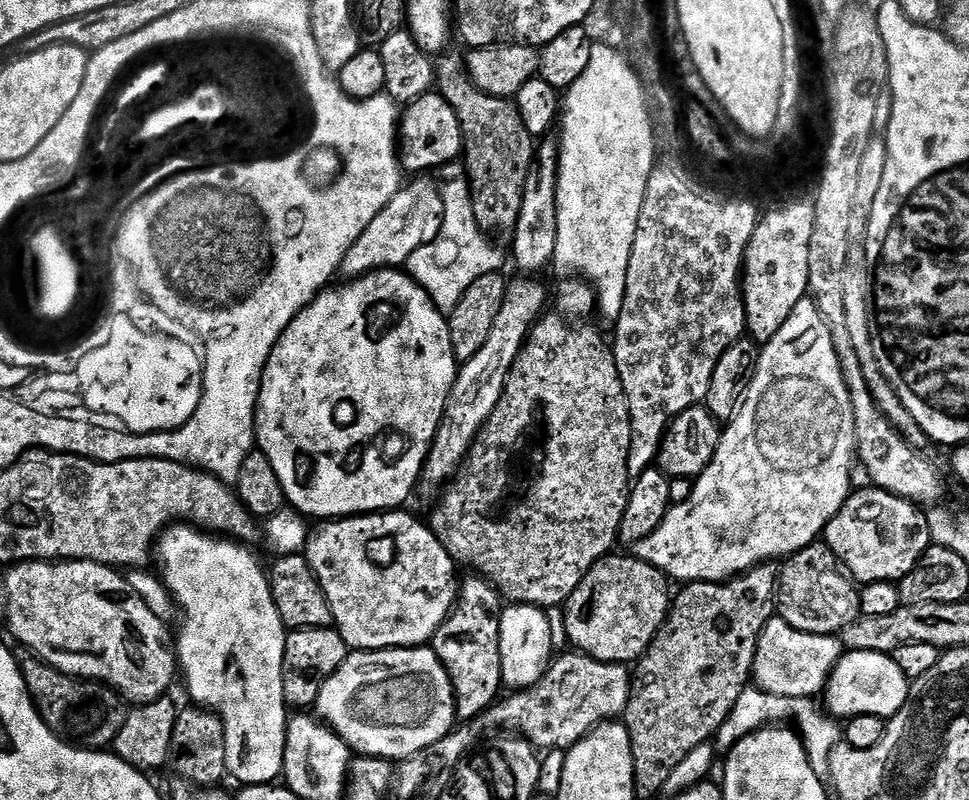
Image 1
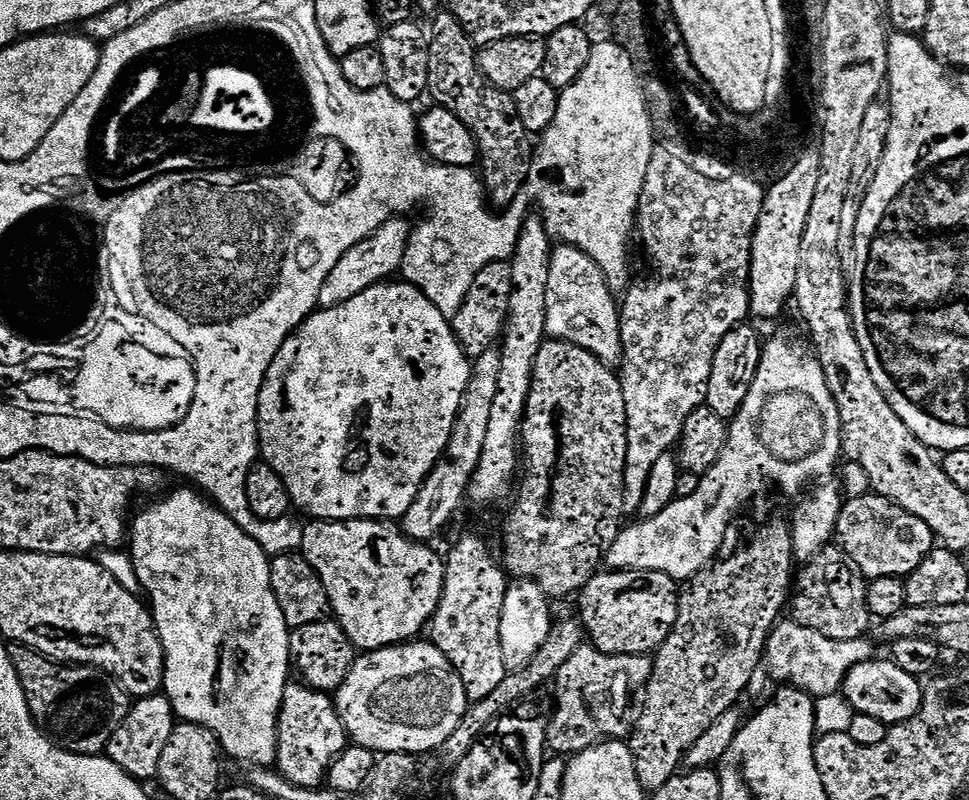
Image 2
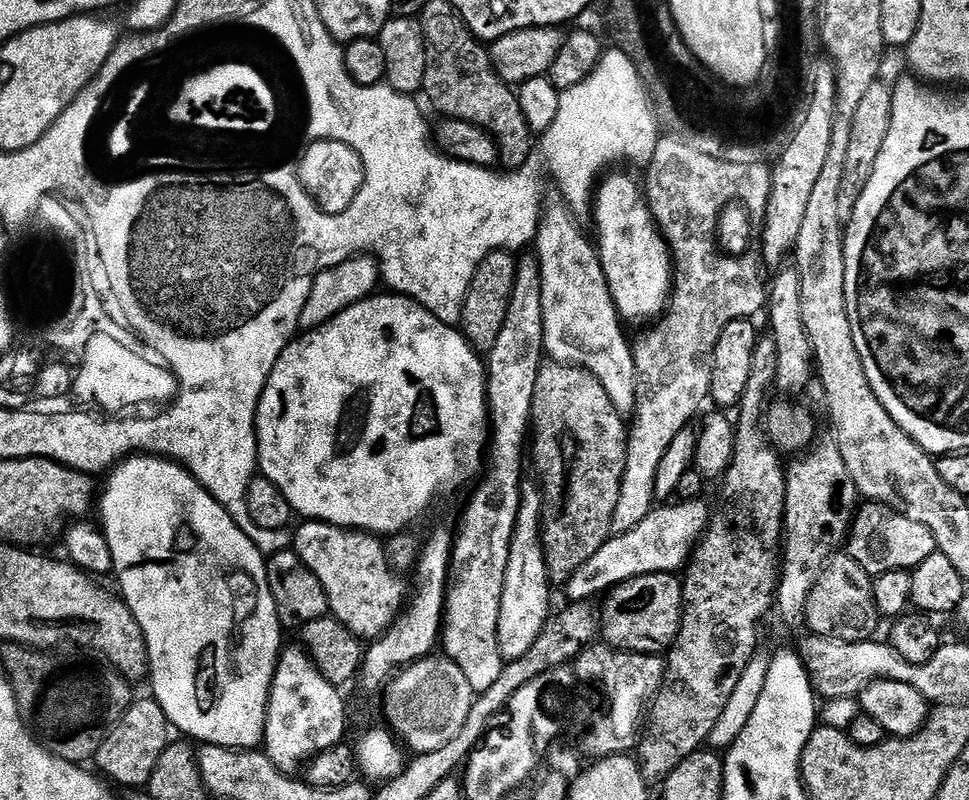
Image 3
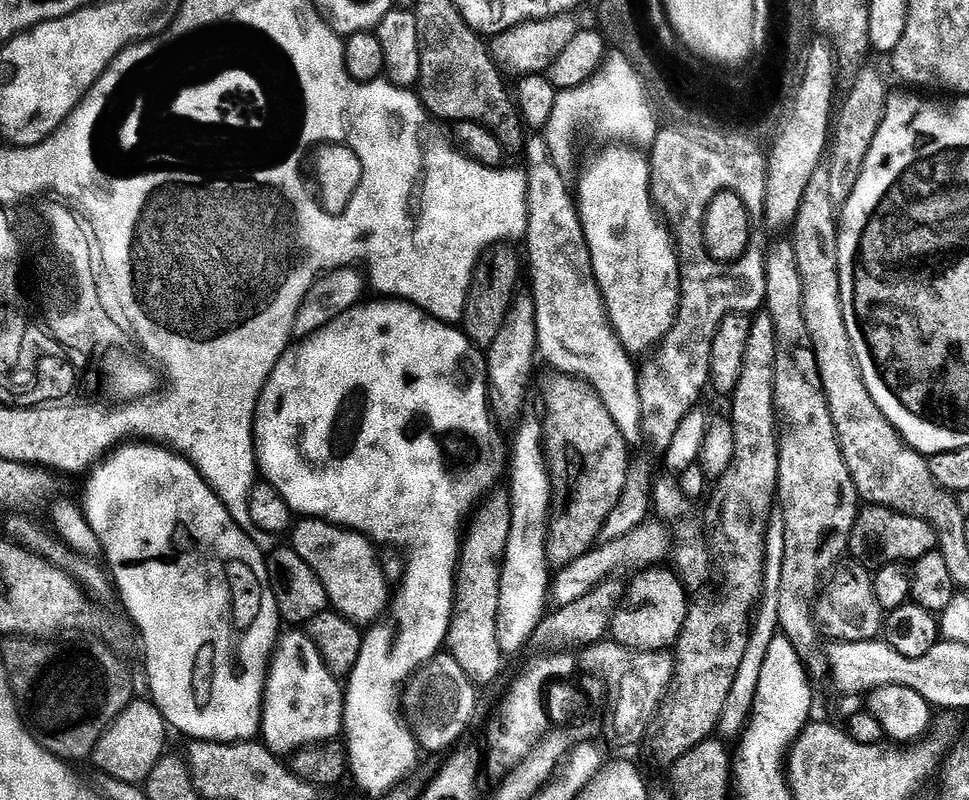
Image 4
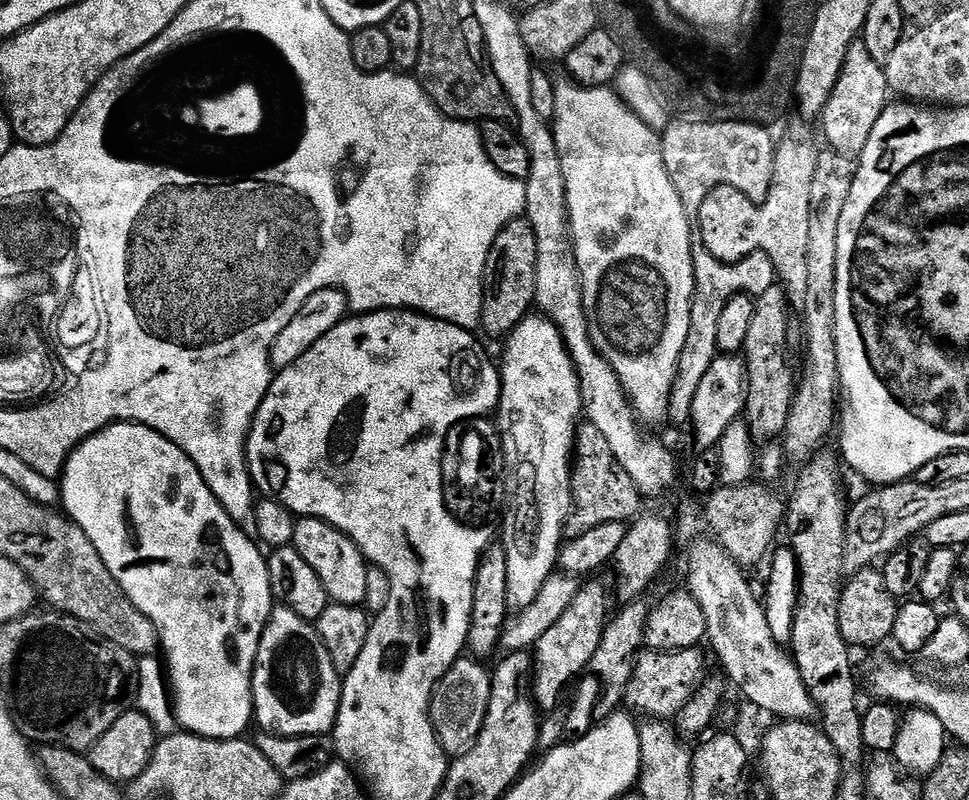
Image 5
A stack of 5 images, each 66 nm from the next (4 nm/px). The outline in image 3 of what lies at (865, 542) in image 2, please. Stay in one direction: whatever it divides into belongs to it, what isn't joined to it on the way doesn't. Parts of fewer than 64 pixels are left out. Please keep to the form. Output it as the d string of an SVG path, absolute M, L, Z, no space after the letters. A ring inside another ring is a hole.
M864 502L857 507L846 541L847 555L852 556L854 562L858 562L858 566L862 566L862 570L866 570L873 578L907 573L926 562L926 558L930 558L930 554L937 550L934 534L930 534L922 522L914 522L914 518L906 518L895 508L875 502Z

